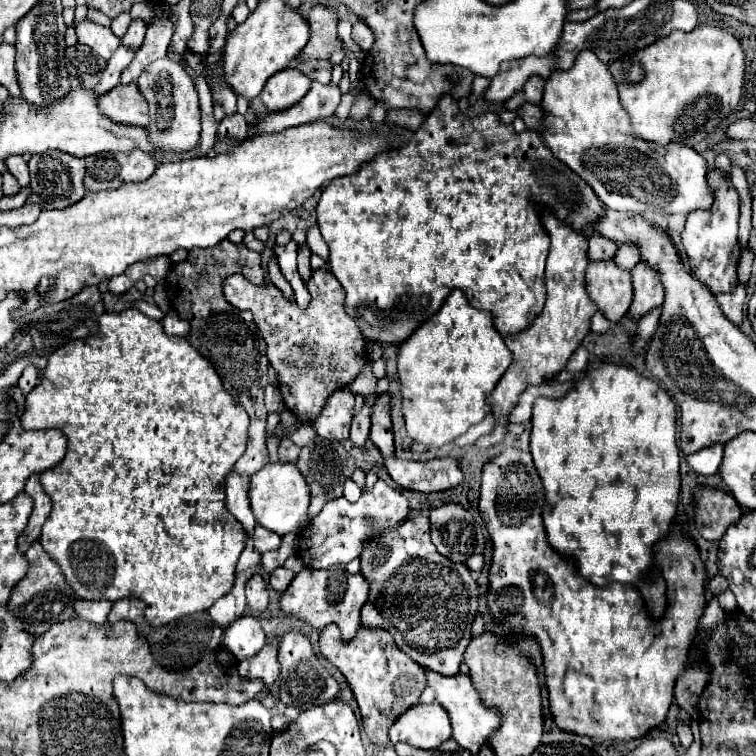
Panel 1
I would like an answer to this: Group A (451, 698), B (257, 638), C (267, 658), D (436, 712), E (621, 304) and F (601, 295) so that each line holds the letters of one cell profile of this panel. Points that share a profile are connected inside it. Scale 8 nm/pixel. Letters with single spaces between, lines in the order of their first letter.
A
B
C
D
E F

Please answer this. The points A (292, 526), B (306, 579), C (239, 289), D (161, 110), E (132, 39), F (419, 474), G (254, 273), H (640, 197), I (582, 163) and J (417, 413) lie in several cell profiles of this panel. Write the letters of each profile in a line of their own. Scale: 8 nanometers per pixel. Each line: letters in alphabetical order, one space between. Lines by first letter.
A
B
C
D
E
F
G
H I
J

